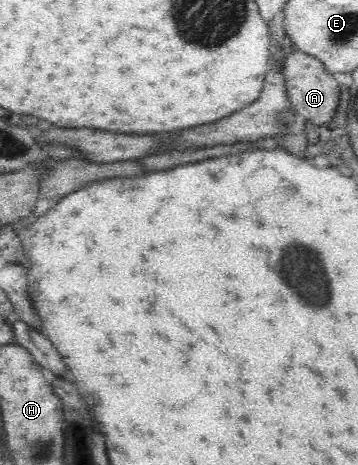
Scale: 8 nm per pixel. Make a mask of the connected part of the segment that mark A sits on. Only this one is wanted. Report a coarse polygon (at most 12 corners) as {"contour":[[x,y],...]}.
{"contour":[[284,57],[288,99],[299,121],[334,119],[340,84],[318,58]]}

